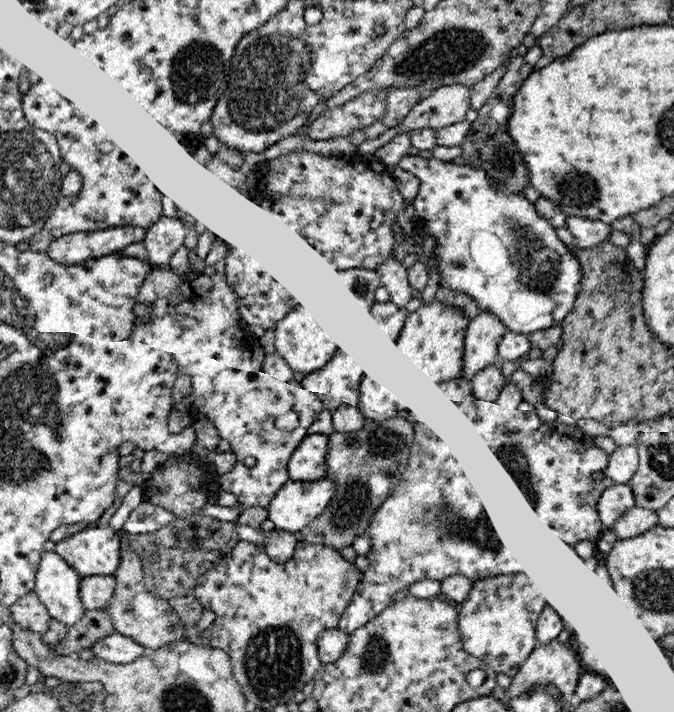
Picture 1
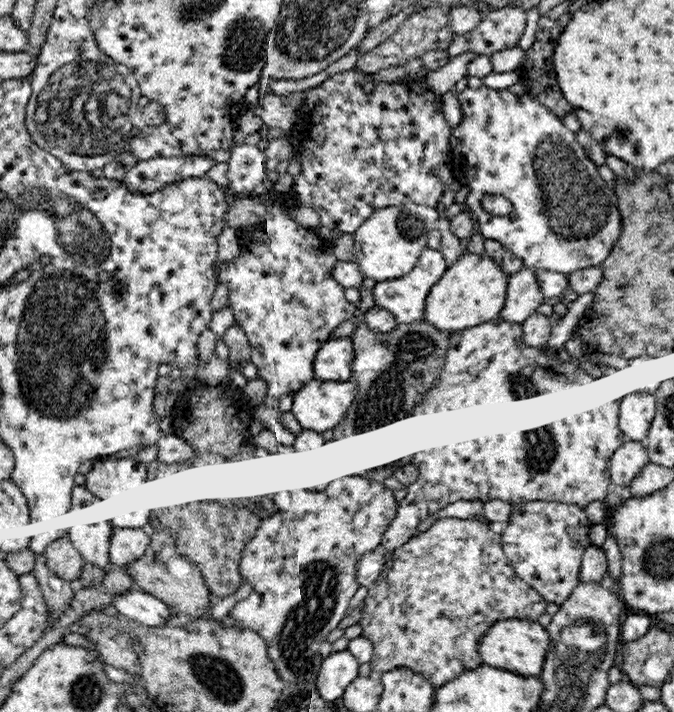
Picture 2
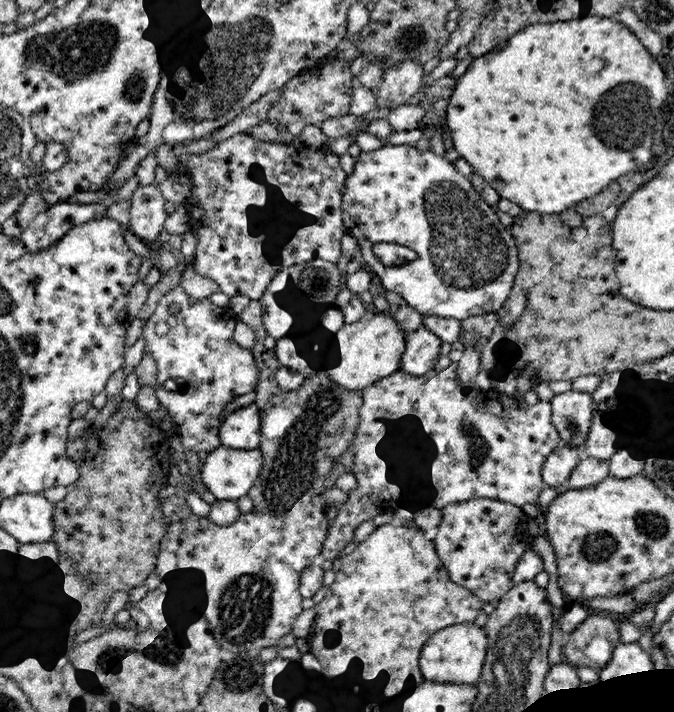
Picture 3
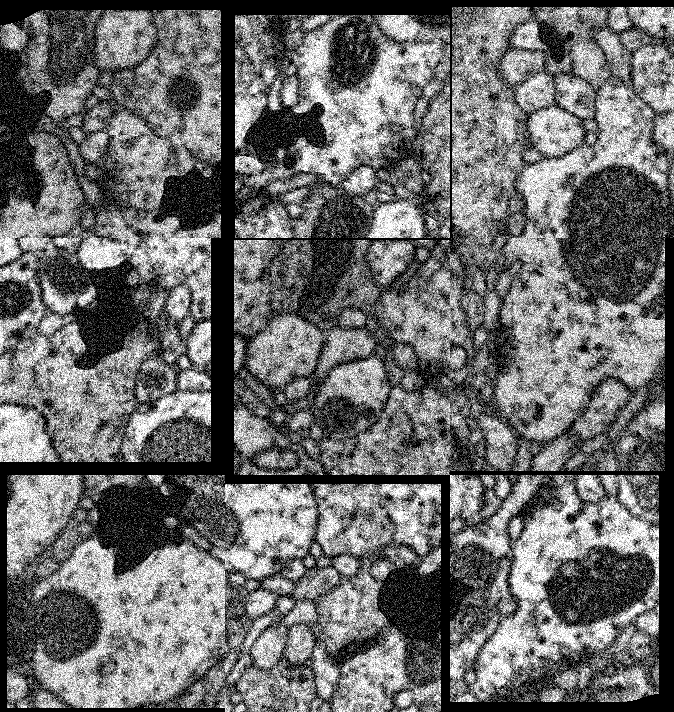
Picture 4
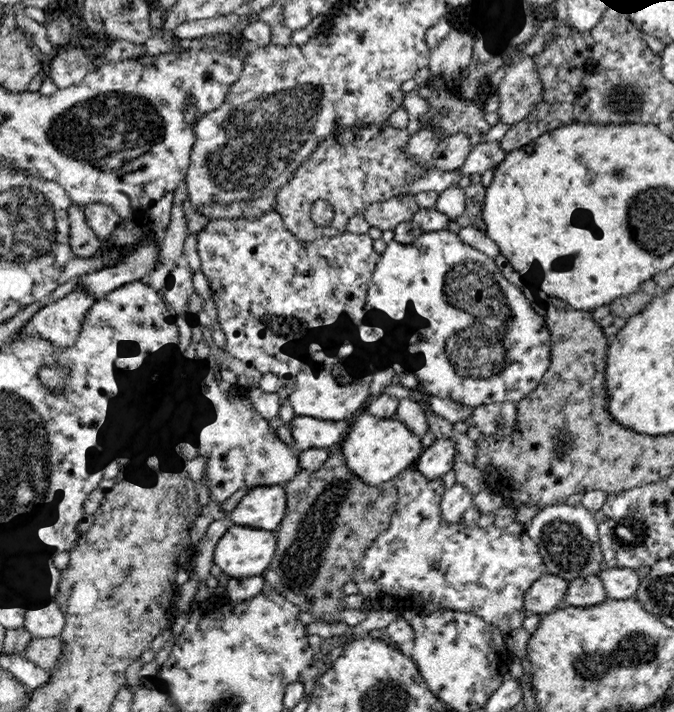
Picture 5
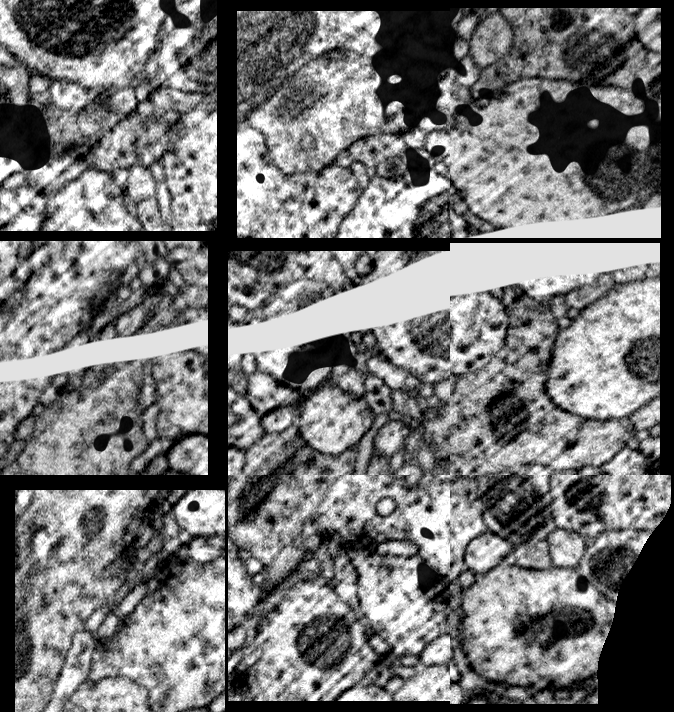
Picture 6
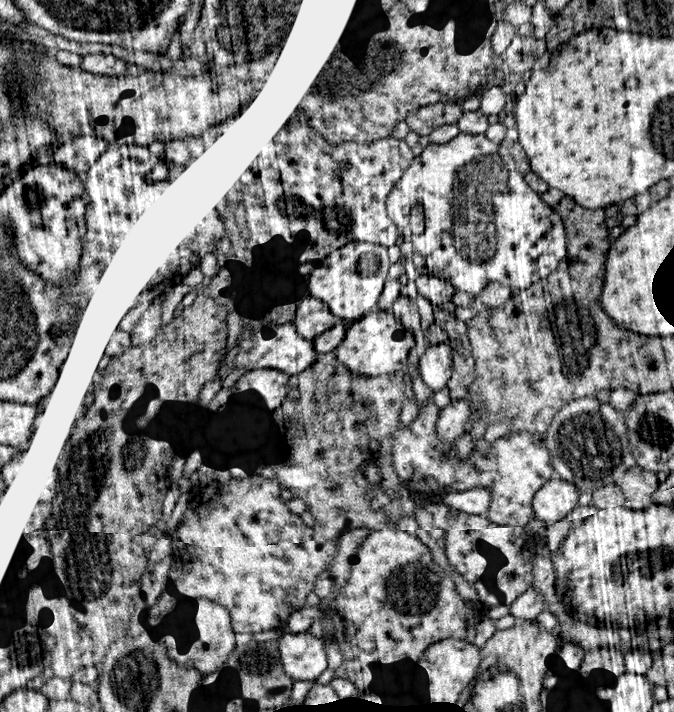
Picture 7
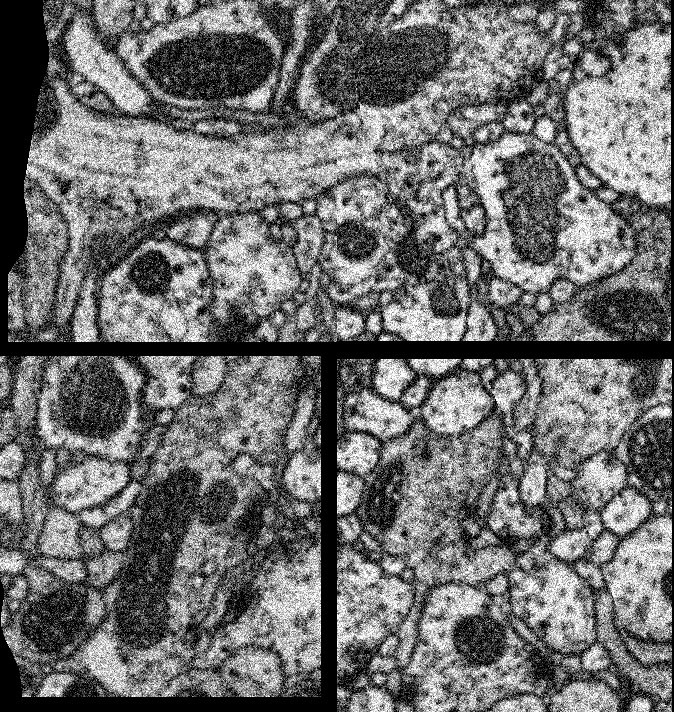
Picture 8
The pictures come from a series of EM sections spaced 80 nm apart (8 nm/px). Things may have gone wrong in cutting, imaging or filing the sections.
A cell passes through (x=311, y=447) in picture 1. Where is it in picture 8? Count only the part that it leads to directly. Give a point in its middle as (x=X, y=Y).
(x=358, y=453)

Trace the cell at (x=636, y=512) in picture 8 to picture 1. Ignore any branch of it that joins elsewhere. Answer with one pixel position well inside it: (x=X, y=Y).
(x=618, y=499)

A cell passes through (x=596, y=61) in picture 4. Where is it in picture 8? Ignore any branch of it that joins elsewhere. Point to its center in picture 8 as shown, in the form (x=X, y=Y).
(x=60, y=538)

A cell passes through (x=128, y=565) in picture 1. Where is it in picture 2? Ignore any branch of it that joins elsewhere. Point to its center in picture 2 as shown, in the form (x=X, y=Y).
(x=167, y=575)

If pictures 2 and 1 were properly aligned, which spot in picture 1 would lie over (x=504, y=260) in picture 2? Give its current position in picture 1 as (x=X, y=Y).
(x=456, y=318)

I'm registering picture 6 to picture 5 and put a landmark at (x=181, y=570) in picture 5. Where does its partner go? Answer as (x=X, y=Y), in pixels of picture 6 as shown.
(x=146, y=523)

